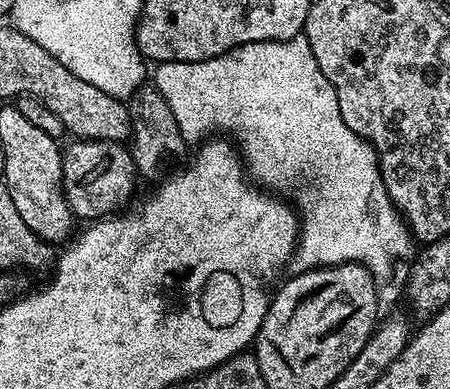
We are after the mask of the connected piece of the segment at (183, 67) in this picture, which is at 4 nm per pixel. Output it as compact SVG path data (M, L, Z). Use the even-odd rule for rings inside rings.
M303 34L286 41L247 43L213 59L193 63L158 63L154 70L154 85L158 93L166 97L166 105L174 112L174 121L178 121L185 141L204 141L213 133L236 135L235 142L247 174L261 188L272 193L296 191L300 233L291 266L296 267L297 272L339 263L361 263L376 280L384 281L395 275L403 276L409 270L414 259L414 236L393 205L386 185L366 179L376 151L364 136L354 133L354 129L342 121L334 85L330 85L322 69L318 69L314 49L310 49Z

